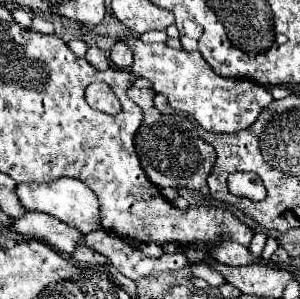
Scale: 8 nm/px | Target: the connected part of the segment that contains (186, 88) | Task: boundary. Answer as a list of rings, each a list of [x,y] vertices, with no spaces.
[[[138,37],[122,39],[134,51],[132,73],[136,77],[146,77],[152,83],[152,91],[162,93],[170,107],[188,113],[198,125],[210,133],[234,133],[250,127],[258,115],[274,101],[266,85],[256,83],[248,77],[222,79],[216,71],[202,59],[200,51],[170,49],[166,43],[144,43]]]

